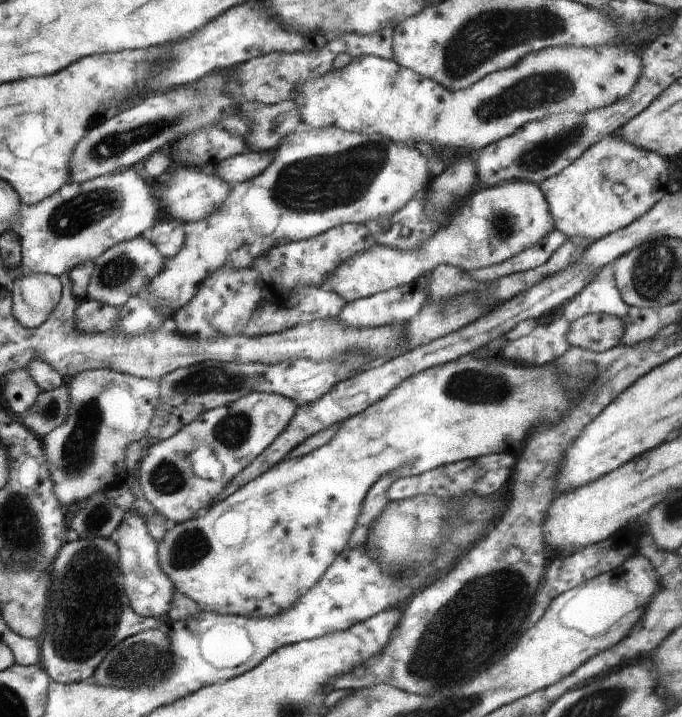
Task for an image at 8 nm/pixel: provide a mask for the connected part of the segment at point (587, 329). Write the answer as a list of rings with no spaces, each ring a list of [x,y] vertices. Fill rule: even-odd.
[[[592,313],[570,323],[566,338],[572,347],[594,352],[618,346],[623,337],[623,322],[612,315]]]

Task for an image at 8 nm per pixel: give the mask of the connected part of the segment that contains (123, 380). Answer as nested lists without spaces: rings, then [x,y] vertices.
[[[114,369],[82,371],[72,376],[67,383],[69,389],[69,411],[65,422],[41,438],[43,452],[49,464],[55,497],[61,506],[84,504],[95,493],[114,486],[114,489],[127,484],[124,452],[130,442],[136,442],[149,432],[149,426],[157,406],[161,403],[159,382],[138,378]]]

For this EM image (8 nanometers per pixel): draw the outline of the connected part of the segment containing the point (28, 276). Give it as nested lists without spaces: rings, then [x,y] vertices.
[[[26,272],[8,288],[12,293],[12,315],[20,325],[42,325],[61,297],[59,277],[46,273]]]

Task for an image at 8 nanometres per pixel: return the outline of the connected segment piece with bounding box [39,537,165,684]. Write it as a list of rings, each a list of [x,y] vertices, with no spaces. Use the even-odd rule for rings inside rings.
[[[78,537],[62,545],[53,560],[52,572],[48,574],[50,606],[45,606],[45,630],[39,648],[40,666],[52,681],[68,684],[88,682],[102,659],[119,642],[148,629],[165,628],[156,618],[142,618],[134,612],[123,588],[118,562],[119,548],[113,537]]]

